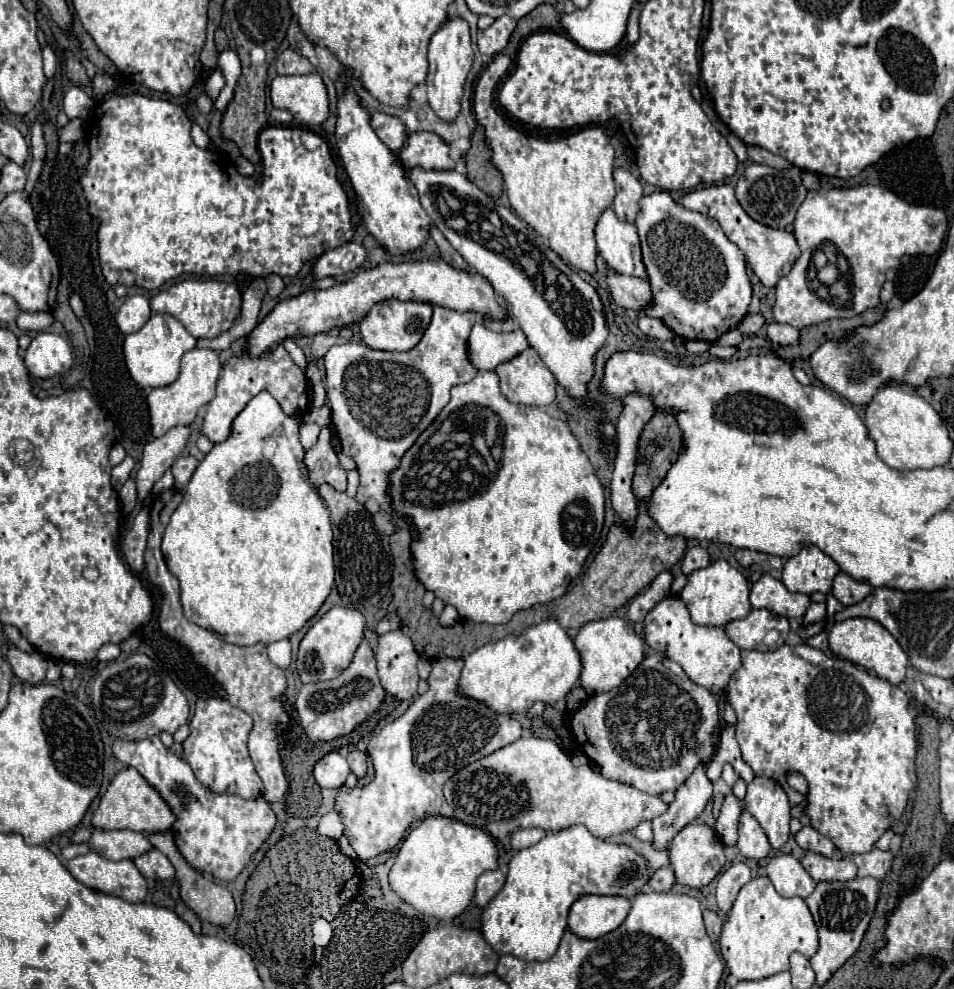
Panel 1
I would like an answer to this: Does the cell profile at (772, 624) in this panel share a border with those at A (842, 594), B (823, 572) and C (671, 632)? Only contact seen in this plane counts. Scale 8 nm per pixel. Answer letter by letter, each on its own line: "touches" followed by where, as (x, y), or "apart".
A: apart
B: apart
C: touches (730, 639)

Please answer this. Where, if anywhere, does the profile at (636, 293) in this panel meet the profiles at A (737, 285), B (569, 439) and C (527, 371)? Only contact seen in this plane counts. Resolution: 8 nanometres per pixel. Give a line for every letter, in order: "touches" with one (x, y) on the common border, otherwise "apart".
A: touches (650, 295)
B: apart
C: apart

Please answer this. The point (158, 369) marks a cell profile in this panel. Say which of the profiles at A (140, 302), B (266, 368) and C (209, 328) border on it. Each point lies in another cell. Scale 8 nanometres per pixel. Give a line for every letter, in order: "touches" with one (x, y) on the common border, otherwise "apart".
A: touches (140, 327)
B: apart
C: touches (179, 321)

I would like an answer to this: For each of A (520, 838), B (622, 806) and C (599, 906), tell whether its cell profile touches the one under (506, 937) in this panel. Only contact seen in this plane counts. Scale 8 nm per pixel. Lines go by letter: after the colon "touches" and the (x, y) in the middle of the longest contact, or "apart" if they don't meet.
A: touches (533, 844)
B: touches (580, 824)
C: touches (593, 895)

